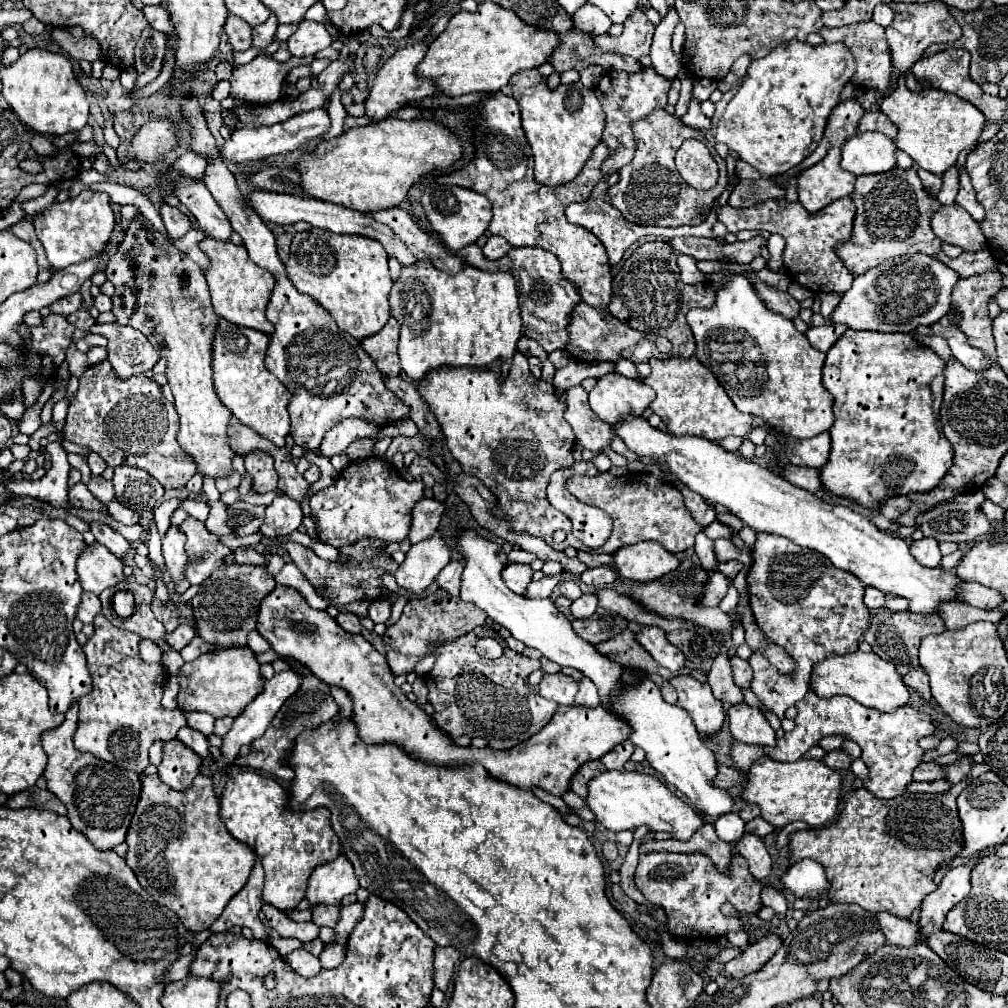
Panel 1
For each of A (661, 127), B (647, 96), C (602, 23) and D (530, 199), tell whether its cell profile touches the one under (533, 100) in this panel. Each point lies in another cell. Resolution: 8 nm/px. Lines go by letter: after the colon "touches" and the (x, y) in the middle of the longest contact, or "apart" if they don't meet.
A: apart
B: touches (603, 113)
C: apart
D: touches (532, 152)

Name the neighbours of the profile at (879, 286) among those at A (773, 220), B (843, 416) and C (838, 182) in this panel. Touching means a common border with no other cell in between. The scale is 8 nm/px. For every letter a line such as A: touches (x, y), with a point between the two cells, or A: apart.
A: touches (850, 287)
B: touches (880, 331)
C: apart

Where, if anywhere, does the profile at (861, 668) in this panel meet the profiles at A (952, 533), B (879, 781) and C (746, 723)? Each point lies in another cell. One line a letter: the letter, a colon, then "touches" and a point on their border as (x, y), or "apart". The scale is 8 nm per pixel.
A: apart
B: touches (857, 701)
C: apart

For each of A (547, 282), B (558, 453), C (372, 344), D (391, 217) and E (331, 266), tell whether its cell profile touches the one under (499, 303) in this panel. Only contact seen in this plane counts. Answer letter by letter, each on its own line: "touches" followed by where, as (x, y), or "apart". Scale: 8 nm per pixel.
A: touches (515, 287)
B: touches (474, 366)
C: touches (398, 342)
D: touches (439, 268)
E: touches (388, 298)

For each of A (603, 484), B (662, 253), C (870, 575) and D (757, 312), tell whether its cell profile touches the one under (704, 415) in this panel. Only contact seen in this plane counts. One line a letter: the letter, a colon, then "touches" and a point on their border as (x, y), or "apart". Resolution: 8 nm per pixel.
A: apart
B: touches (683, 356)
C: touches (688, 433)
D: touches (723, 388)

